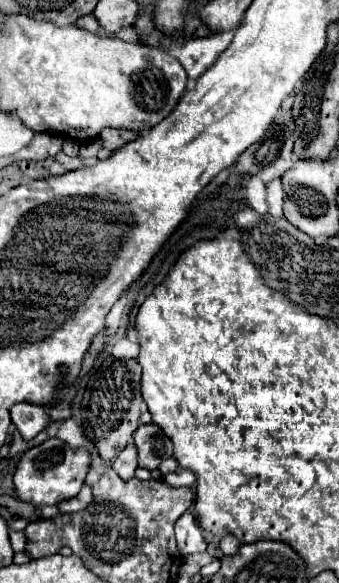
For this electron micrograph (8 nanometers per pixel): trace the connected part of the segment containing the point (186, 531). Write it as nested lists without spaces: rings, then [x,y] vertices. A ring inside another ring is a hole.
[[[184,512],[178,518],[174,530],[176,530],[176,540],[178,540],[178,550],[182,556],[206,552],[206,540],[204,540],[202,530],[192,512]]]

